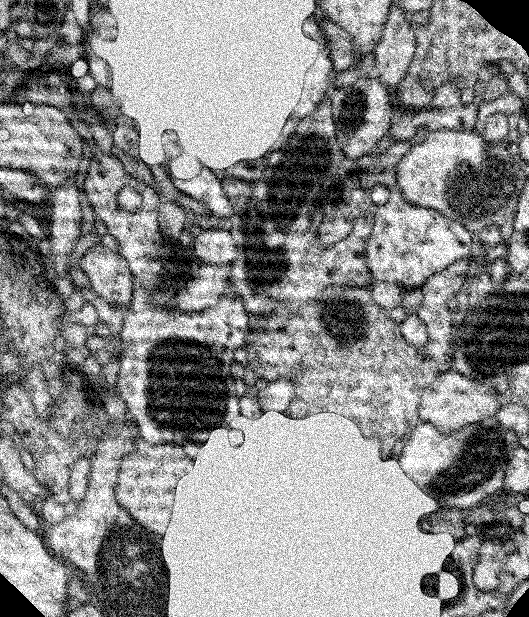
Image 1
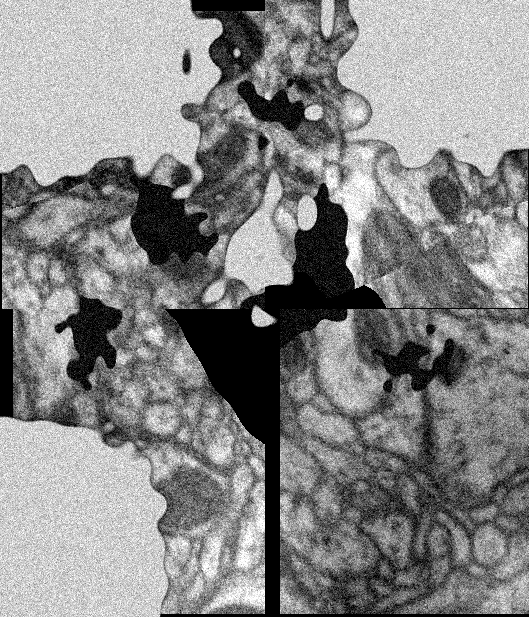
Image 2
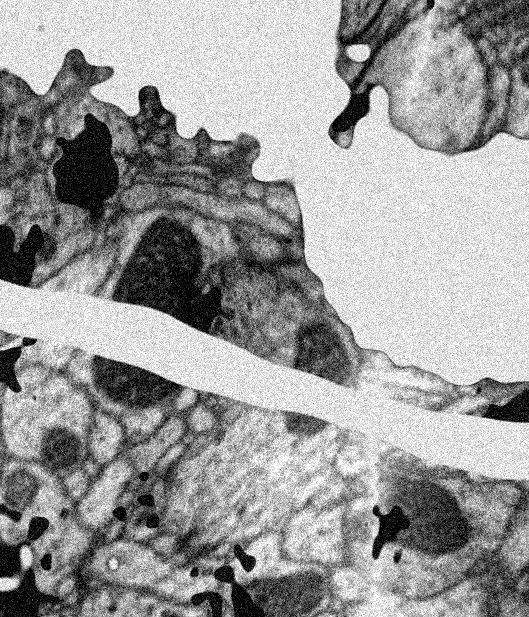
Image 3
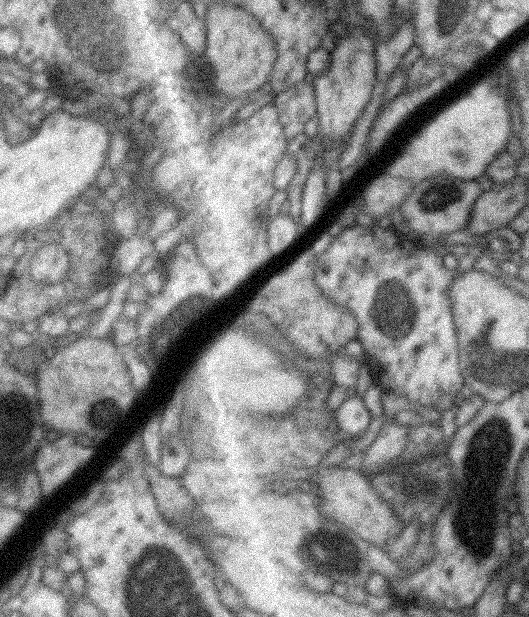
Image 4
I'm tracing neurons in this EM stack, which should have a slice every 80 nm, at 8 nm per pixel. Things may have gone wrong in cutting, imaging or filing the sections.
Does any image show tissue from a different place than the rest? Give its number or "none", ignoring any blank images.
none

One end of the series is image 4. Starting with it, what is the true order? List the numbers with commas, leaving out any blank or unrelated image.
4, 1, 3, 2

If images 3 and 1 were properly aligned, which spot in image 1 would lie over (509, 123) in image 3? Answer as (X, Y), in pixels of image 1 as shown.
(333, 24)

